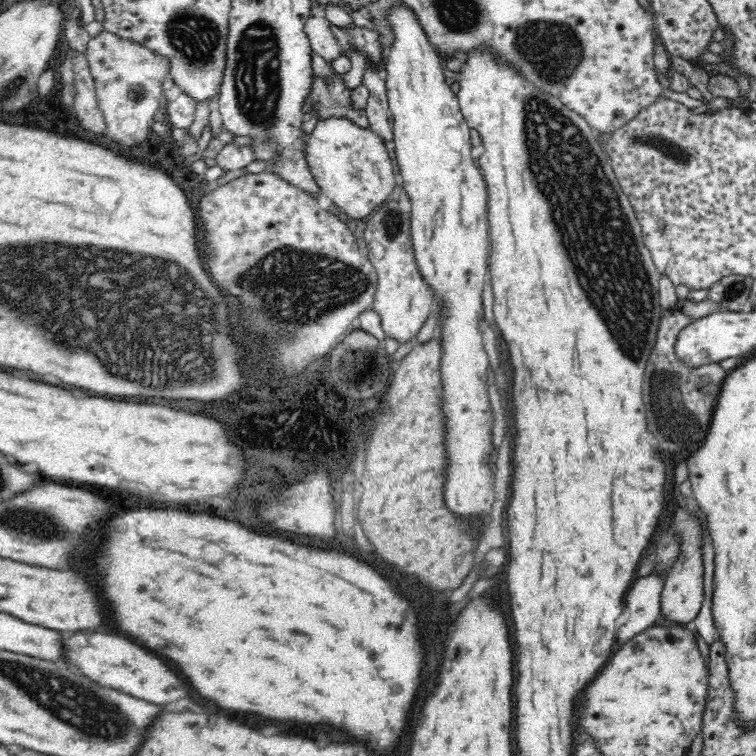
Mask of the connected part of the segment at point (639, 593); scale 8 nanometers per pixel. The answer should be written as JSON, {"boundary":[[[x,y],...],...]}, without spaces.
{"boundary":[[[650,574],[636,578],[629,586],[625,596],[626,614],[624,622],[618,628],[617,642],[626,643],[653,627],[656,620],[660,620],[660,594],[664,586],[664,577]]]}

